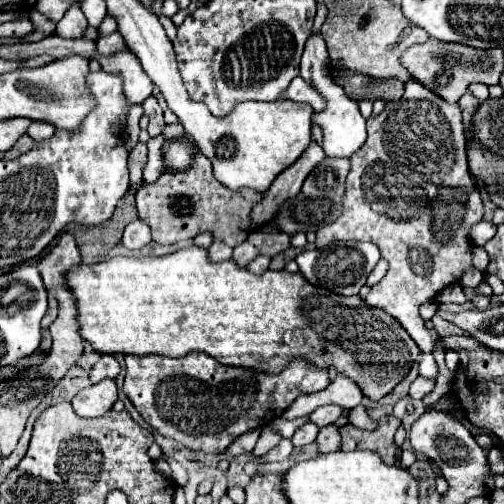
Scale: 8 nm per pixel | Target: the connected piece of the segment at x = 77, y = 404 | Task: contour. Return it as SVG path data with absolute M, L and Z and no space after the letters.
M102 380L100 384L94 384L78 392L76 398L72 400L72 408L82 418L100 418L114 406L116 400L118 400L116 382Z

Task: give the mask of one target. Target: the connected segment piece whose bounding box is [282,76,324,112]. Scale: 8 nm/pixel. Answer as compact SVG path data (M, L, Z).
M296 76L290 82L288 90L282 96L290 98L294 102L306 102L306 104L310 104L314 108L314 112L318 112L318 110L324 108L324 98L320 96L320 92L316 88L312 88L312 84L308 84L306 80L302 80L300 76Z

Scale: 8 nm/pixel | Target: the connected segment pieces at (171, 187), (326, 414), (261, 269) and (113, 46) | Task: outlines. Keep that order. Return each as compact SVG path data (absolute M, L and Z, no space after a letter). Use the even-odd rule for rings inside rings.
M196 146L194 160L184 172L164 172L156 184L142 186L136 194L138 218L144 220L152 230L152 240L156 244L174 244L180 240L190 240L202 232L210 232L214 240L228 246L238 246L248 238L250 232L250 210L262 198L252 188L230 190L222 186L214 174L210 160Z
M320 406L314 410L314 414L310 414L310 422L314 422L318 428L324 428L328 424L334 424L338 418L340 418L340 412L342 408L340 406Z
M265 255L257 256L254 262L250 262L248 270L254 274L264 274L269 269L271 258Z
M112 32L110 36L104 36L104 38L100 38L98 42L98 52L100 54L114 54L114 52L118 52L118 50L122 50L124 48L124 40L120 34L120 32Z

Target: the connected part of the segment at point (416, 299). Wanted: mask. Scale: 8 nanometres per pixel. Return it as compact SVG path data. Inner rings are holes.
M412 80L406 82L404 96L398 102L388 102L378 116L368 118L368 140L356 154L350 156L350 162L352 170L346 178L344 212L340 220L318 230L316 248L328 248L337 241L347 240L376 244L390 268L380 284L372 286L366 298L368 306L394 316L422 352L432 352L440 336L426 328L418 308L440 294L446 286L460 282L464 268L472 266L468 234L470 228L482 220L484 206L480 190L474 186L468 172L466 134L458 104L444 104L440 96L428 92L422 84Z

